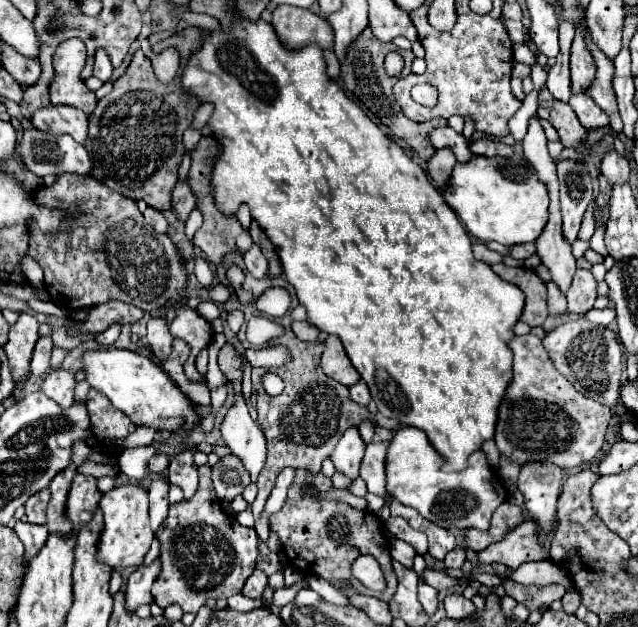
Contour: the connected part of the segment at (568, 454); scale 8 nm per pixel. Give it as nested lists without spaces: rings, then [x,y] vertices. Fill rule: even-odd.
[[[531,333],[513,337],[509,349],[513,351],[513,379],[497,409],[493,437],[499,451],[519,463],[543,459],[563,469],[593,461],[605,443],[611,409],[581,397],[581,393],[553,367],[539,337]]]

